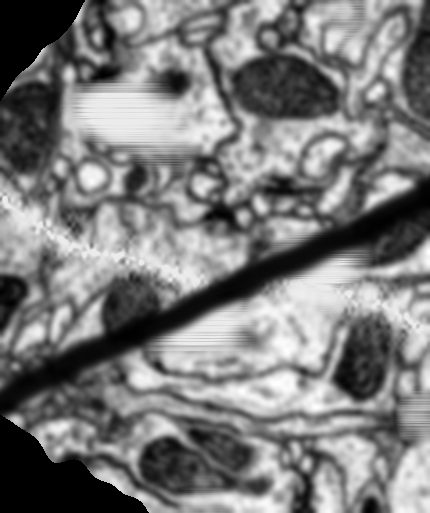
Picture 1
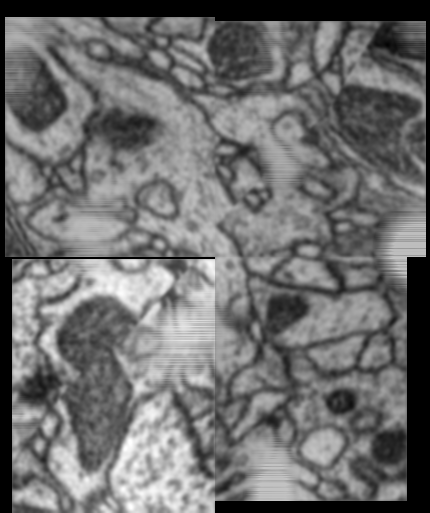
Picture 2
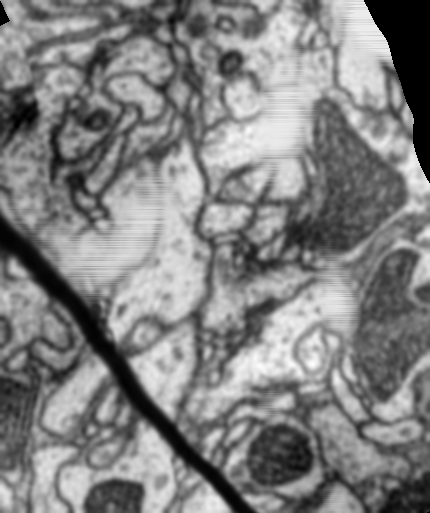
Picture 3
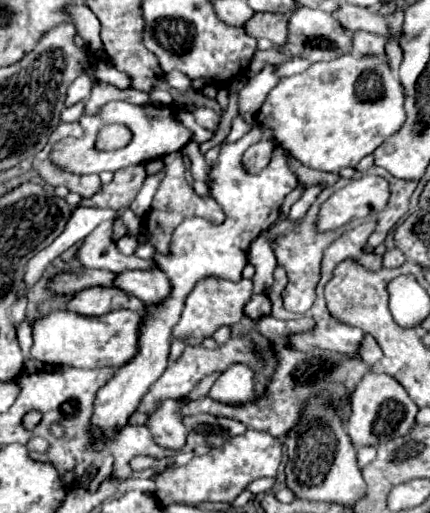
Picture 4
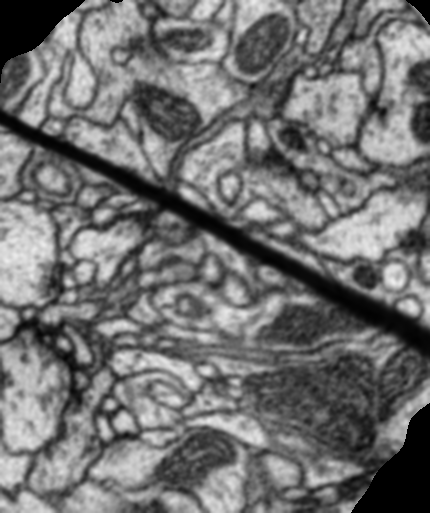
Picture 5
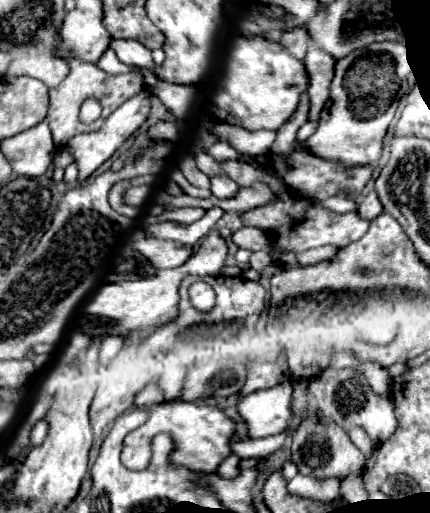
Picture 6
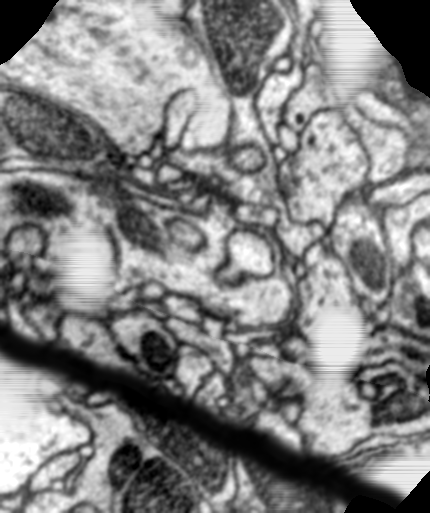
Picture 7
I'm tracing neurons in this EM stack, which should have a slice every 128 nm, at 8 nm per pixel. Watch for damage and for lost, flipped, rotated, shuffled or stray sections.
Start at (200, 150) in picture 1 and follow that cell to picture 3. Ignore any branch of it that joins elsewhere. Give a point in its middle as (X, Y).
(26, 164)

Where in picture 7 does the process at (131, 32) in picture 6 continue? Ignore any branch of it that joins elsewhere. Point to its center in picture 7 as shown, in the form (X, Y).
(316, 93)

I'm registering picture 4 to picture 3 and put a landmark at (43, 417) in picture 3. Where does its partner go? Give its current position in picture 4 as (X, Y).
(397, 197)

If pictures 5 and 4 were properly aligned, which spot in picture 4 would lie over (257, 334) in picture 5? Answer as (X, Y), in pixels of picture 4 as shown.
(101, 236)

